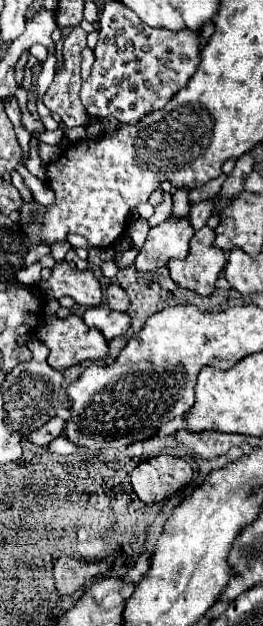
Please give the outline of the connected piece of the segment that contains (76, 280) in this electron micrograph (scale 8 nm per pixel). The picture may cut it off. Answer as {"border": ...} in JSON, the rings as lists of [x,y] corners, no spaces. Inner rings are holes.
{"border":[[[67,262],[55,264],[51,278],[39,286],[45,300],[59,300],[63,296],[71,296],[77,304],[87,308],[99,306],[103,298],[101,284],[95,278],[95,274],[91,270],[73,270]]]}

